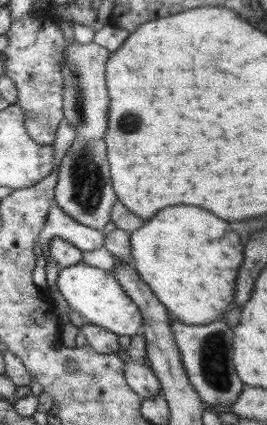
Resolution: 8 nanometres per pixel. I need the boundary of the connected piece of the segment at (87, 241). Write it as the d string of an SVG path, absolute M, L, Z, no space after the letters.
M56 204L52 205L44 228L37 240L45 259L51 256L49 244L53 238L61 238L73 244L78 250L98 250L104 246L102 231L84 226L68 216Z

